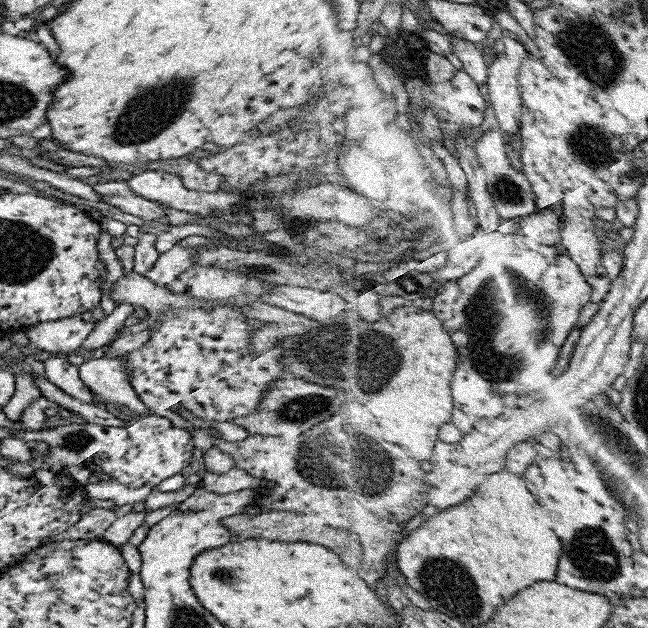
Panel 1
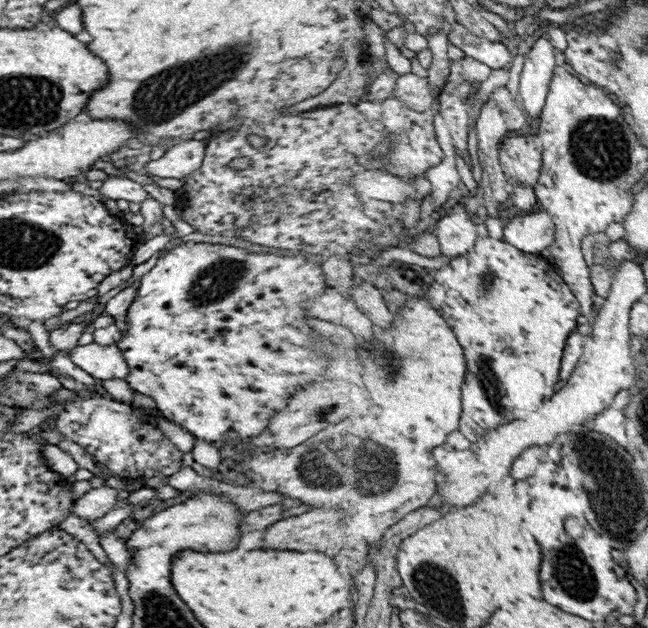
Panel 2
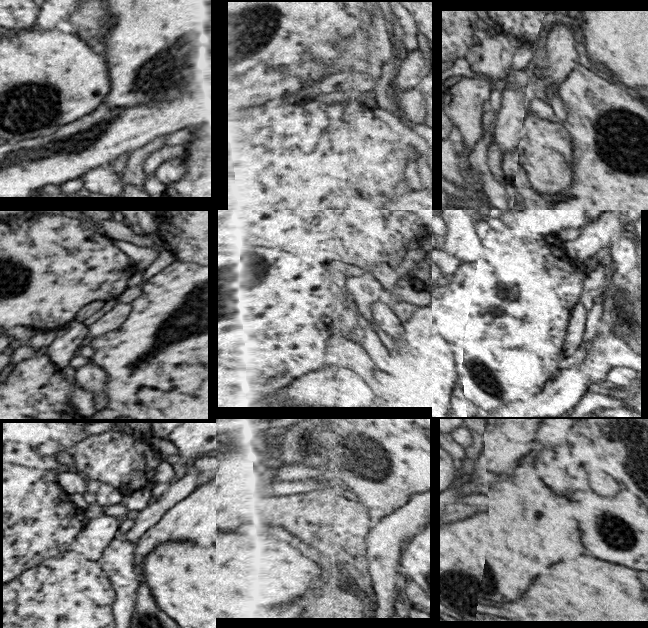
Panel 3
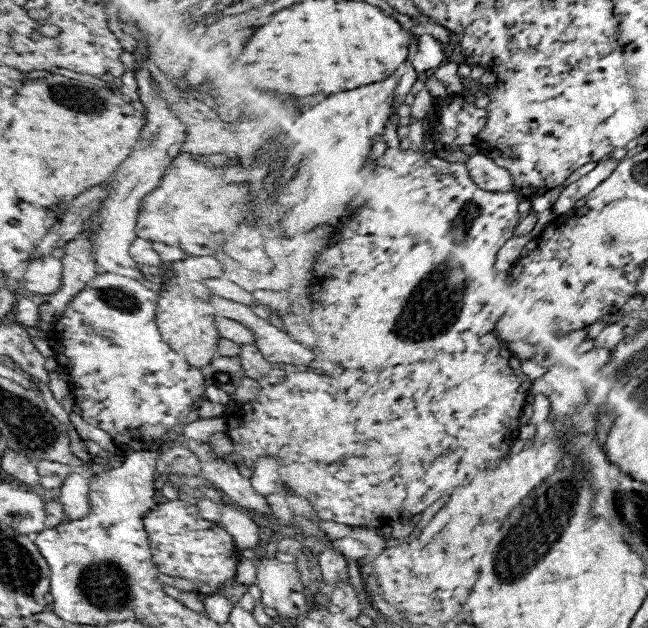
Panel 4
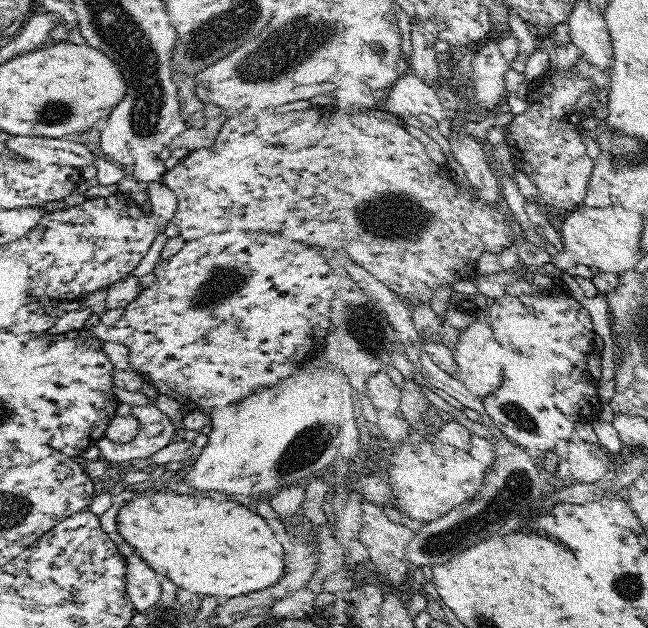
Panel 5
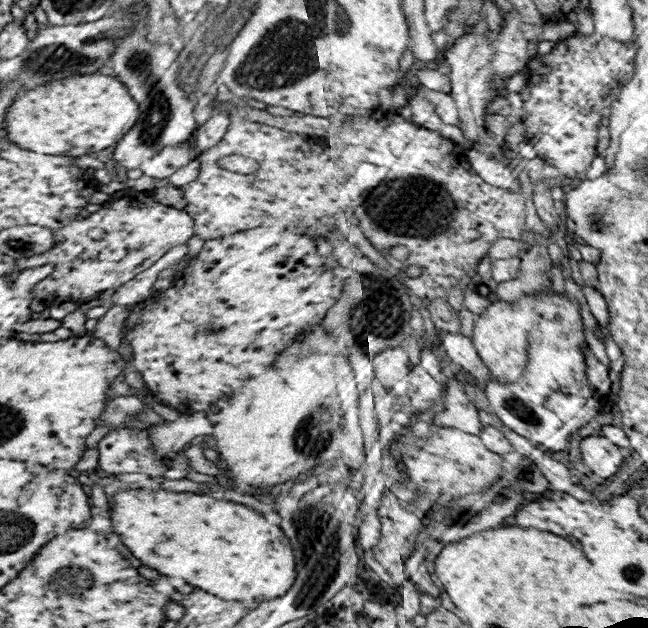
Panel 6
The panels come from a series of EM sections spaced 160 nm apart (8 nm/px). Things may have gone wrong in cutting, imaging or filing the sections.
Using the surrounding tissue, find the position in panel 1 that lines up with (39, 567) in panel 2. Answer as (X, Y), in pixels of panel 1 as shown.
(71, 568)

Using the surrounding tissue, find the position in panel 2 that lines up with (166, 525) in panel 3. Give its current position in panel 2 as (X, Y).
(177, 509)

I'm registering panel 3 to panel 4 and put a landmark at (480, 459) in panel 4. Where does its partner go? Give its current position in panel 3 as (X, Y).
(248, 127)

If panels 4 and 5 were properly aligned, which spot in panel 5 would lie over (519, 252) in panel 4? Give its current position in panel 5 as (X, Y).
(117, 290)

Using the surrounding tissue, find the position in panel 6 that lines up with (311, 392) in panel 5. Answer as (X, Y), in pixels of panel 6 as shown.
(306, 398)

